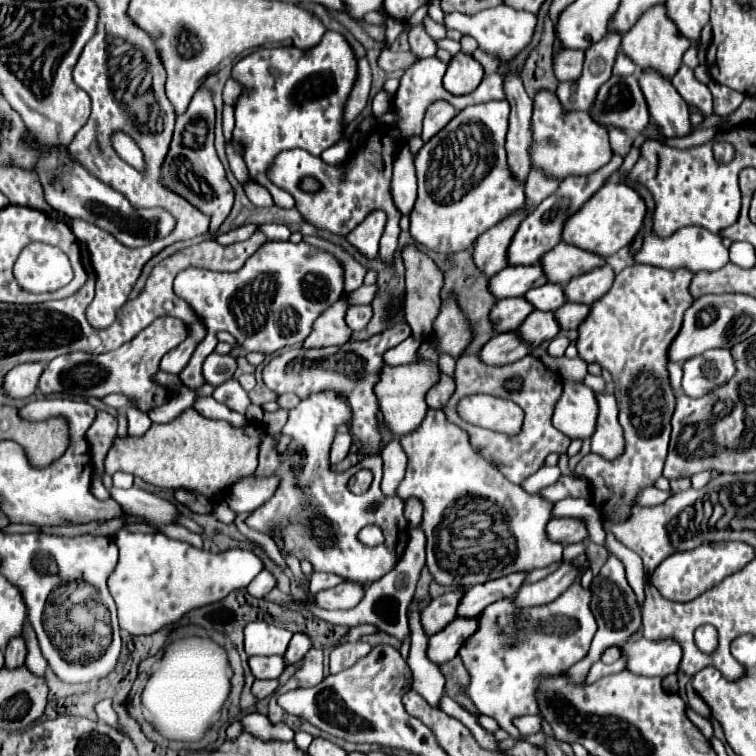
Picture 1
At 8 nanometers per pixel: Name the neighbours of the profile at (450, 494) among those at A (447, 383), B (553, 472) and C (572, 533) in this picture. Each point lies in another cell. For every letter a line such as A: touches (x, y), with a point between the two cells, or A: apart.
A: touches (435, 409)
B: touches (529, 491)
C: touches (547, 534)

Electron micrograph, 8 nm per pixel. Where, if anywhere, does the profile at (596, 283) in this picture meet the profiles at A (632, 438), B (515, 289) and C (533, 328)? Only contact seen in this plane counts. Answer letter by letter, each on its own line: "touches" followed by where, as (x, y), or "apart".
A: touches (607, 292)
B: apart
C: apart

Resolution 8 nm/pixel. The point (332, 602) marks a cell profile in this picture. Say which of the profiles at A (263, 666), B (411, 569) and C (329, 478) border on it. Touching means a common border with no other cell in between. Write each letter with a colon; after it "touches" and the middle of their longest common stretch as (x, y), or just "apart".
A: apart
B: touches (341, 609)
C: touches (354, 581)

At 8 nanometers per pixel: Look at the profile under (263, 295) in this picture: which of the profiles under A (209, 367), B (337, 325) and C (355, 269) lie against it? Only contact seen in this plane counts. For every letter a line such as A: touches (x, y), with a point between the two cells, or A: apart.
A: touches (202, 365)
B: touches (318, 316)
C: touches (334, 256)

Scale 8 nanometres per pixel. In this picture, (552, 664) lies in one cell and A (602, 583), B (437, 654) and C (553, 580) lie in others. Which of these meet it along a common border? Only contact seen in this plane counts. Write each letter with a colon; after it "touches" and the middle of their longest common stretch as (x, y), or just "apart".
A: touches (594, 633)
B: touches (470, 635)
C: touches (546, 603)

